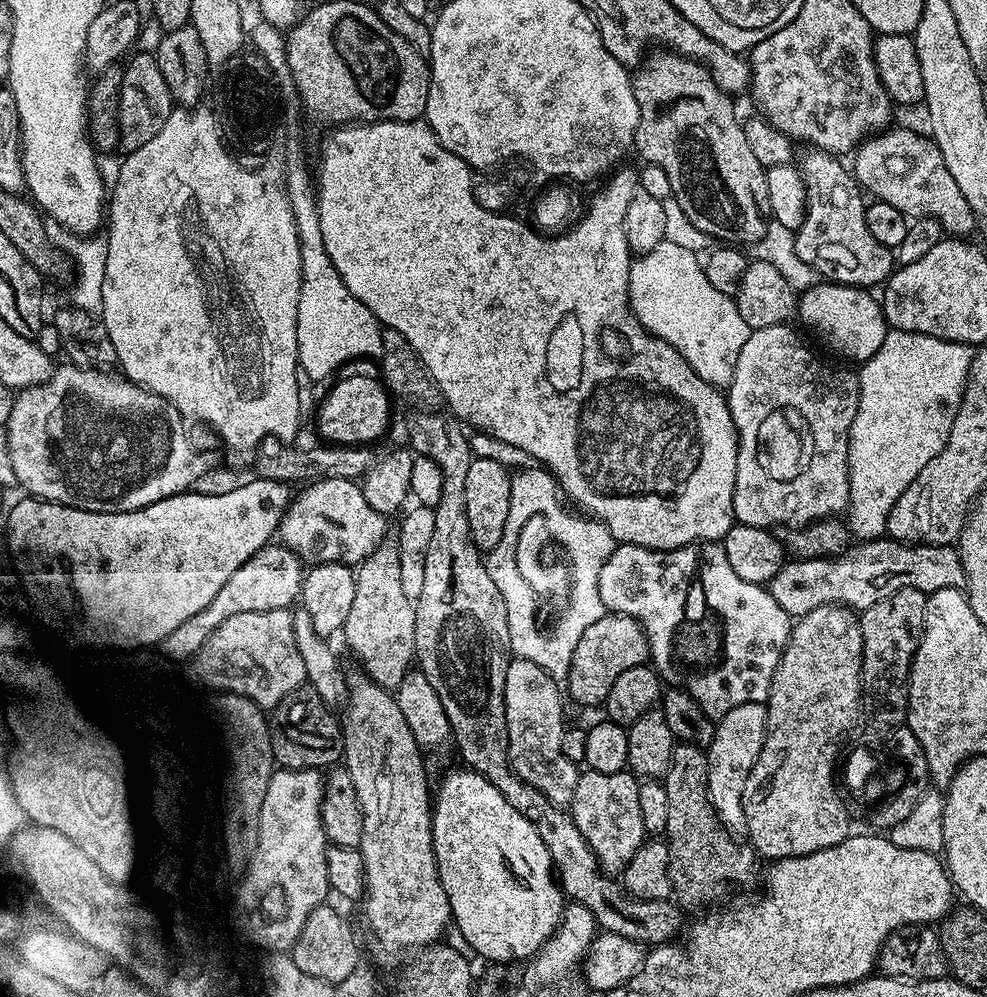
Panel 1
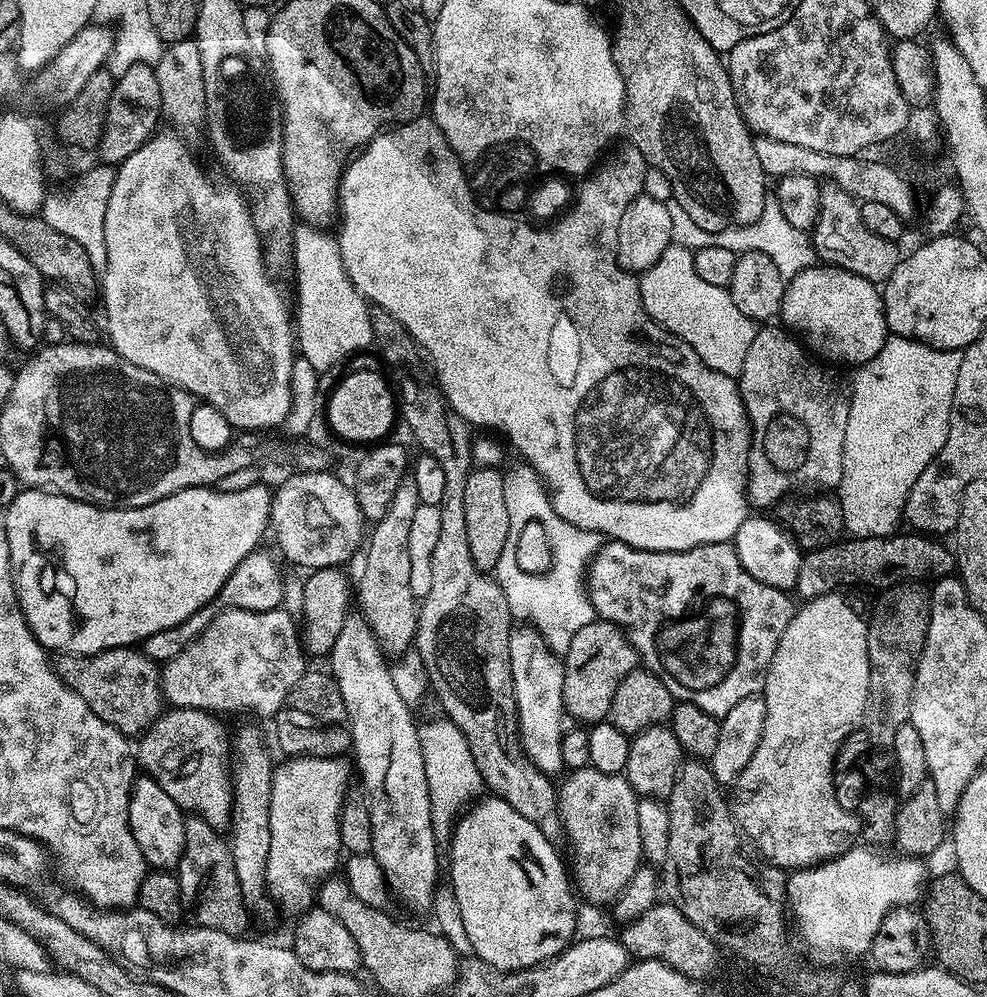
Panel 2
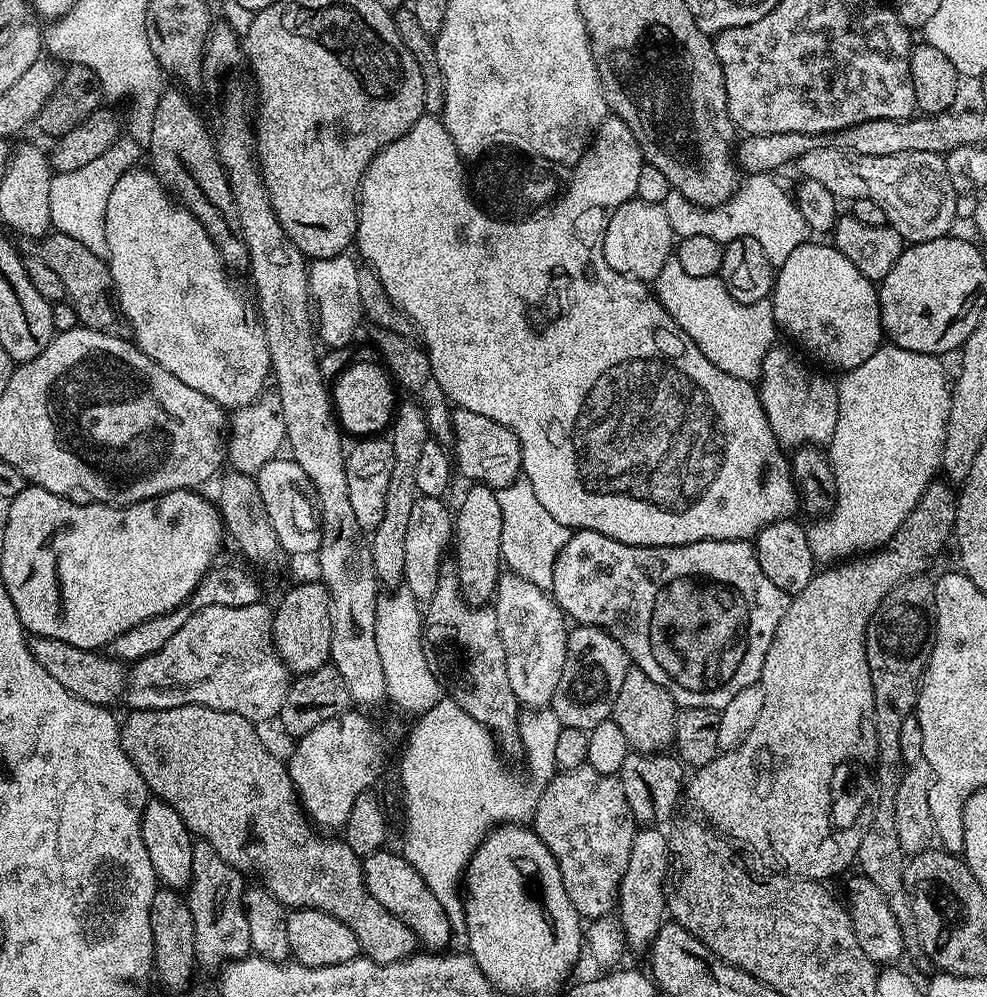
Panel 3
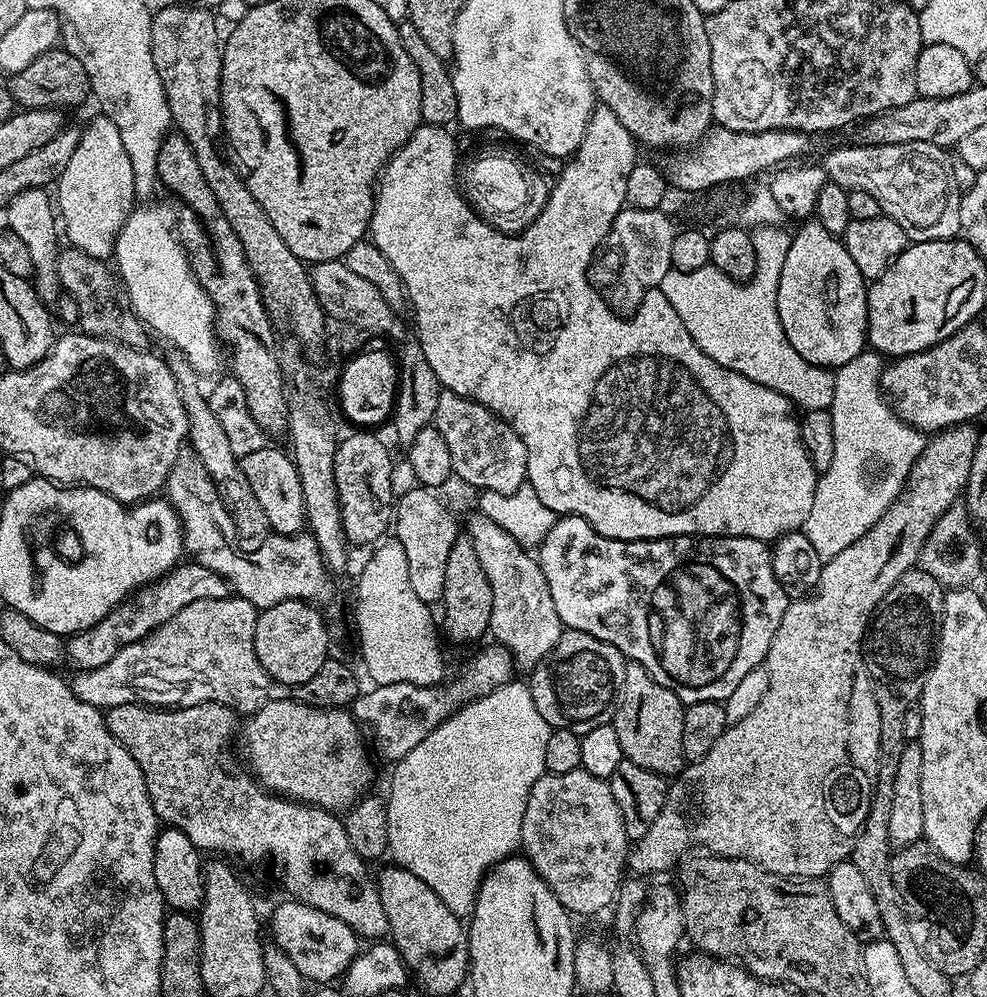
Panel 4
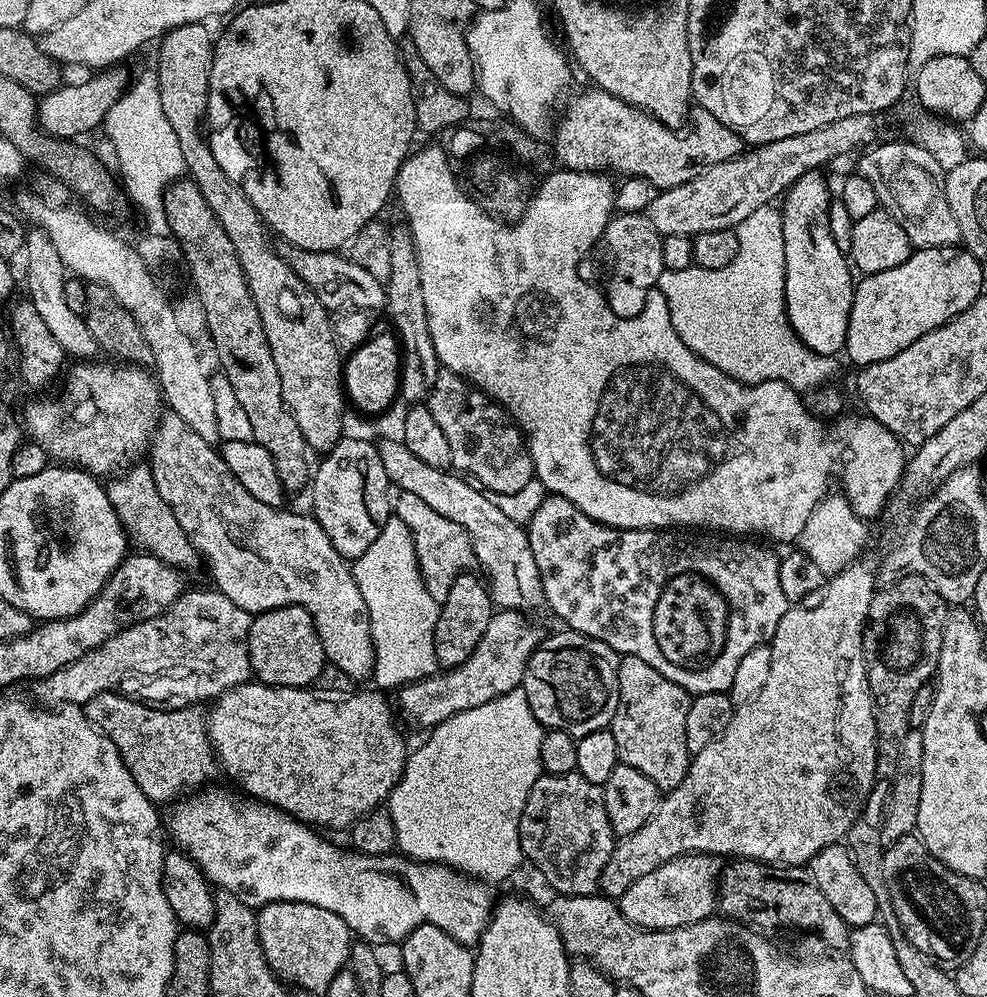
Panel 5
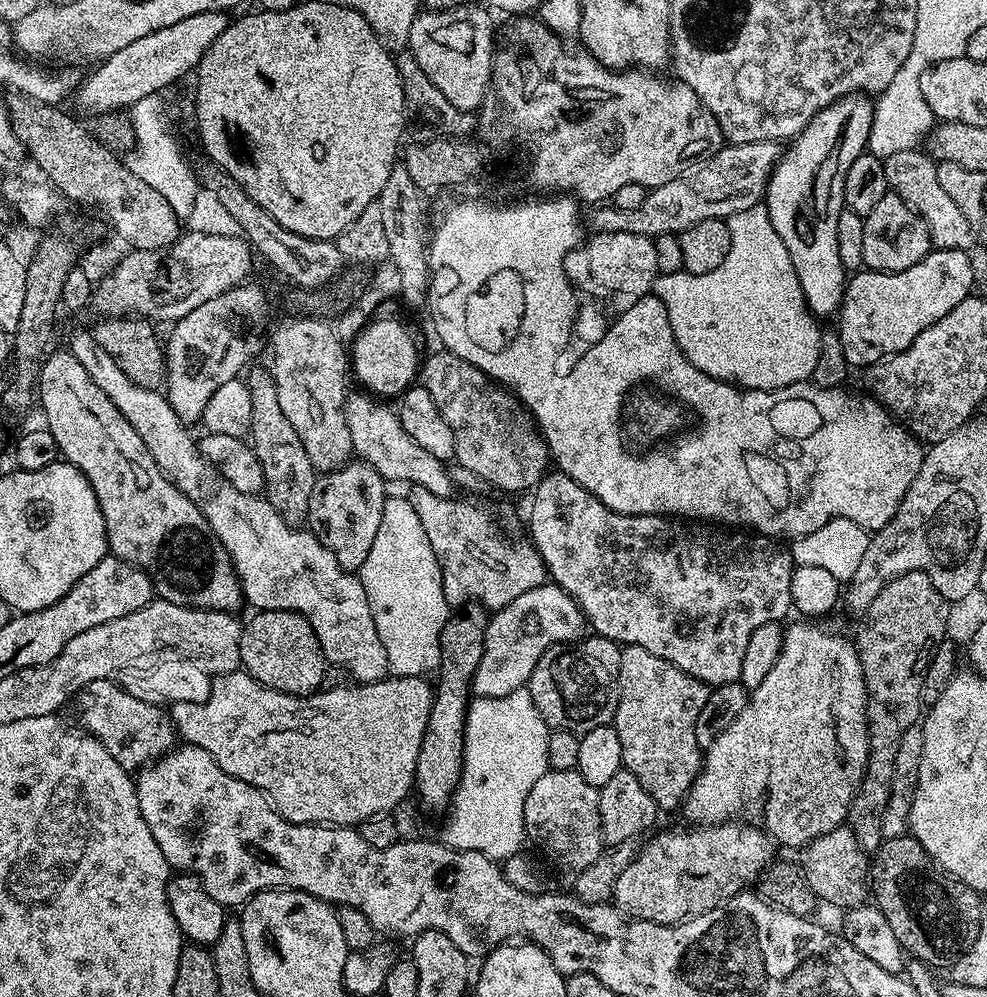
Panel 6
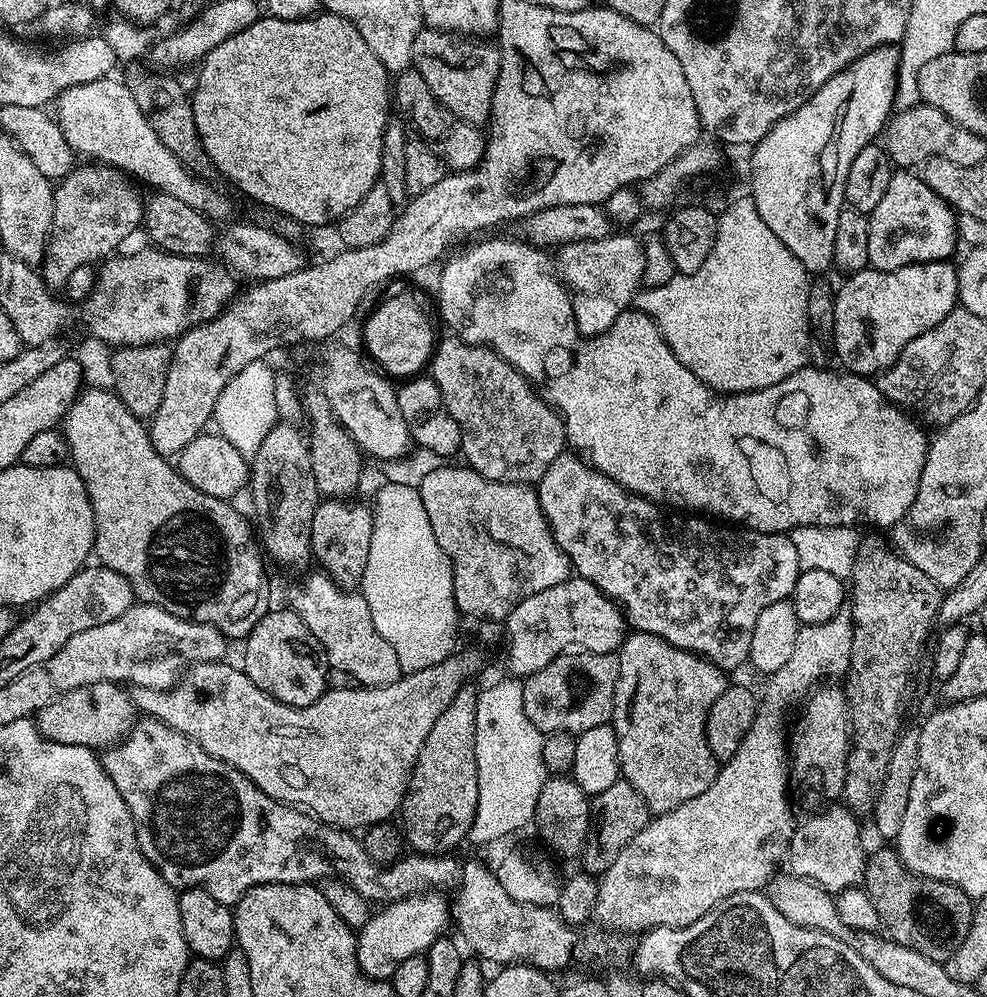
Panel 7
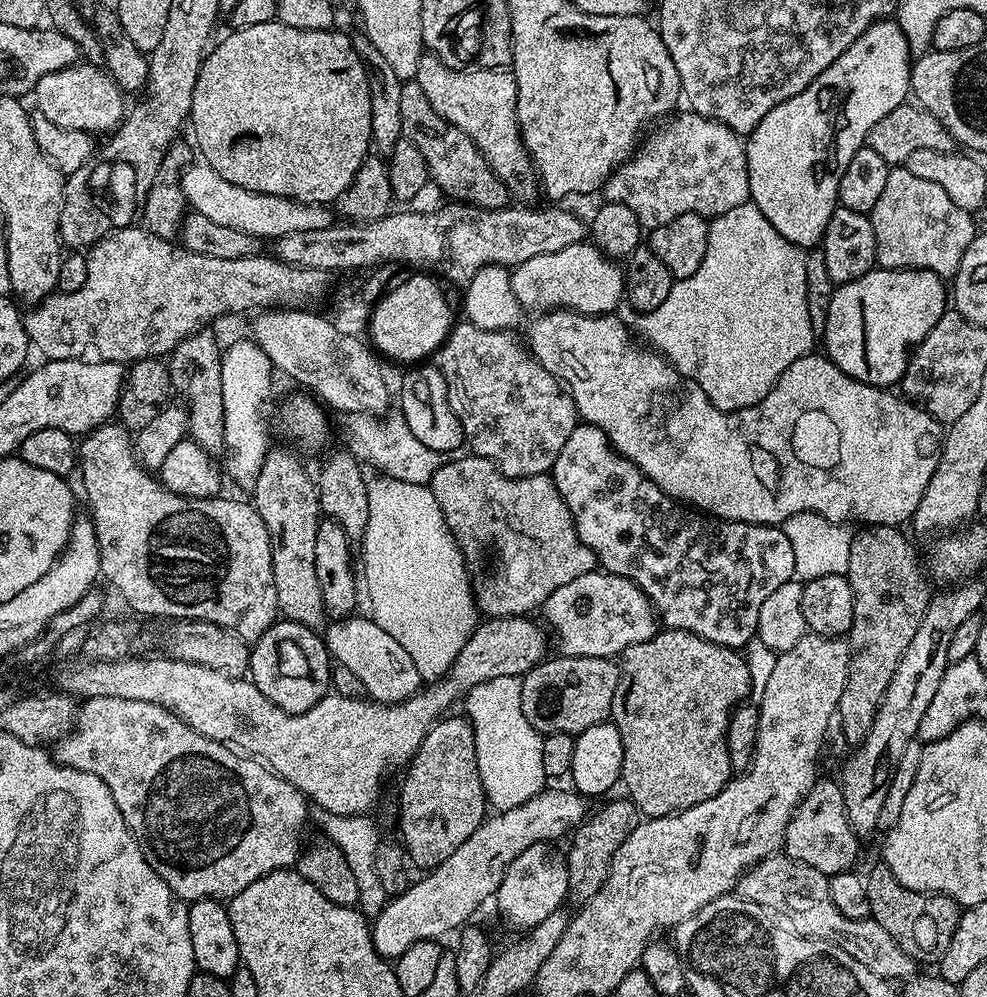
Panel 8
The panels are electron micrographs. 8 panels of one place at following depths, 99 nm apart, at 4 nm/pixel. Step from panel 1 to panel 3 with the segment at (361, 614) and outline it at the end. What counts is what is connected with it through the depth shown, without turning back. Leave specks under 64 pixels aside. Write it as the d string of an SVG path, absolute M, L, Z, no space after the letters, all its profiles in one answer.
M415 402L401 403L397 407L390 425L390 439L394 450L394 470L390 470L390 482L386 486L386 510L382 510L382 522L370 533L372 565L377 581L399 581L404 574L406 562L406 529L410 522L410 513L414 510L417 498L417 463L422 446L429 440L426 414Z

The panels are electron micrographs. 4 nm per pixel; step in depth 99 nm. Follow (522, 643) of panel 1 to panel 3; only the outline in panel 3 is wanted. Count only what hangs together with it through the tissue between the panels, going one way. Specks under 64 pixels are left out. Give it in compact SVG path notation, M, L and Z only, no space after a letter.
M526 479L515 480L510 486L499 489L496 497L498 498L498 507L502 510L502 534L500 535L500 555L503 563L507 565L516 575L534 582L534 586L545 590L552 587L552 571L554 562L566 546L570 532L562 526L562 522L550 518L549 512L542 507L542 502L538 502L538 494L534 494L534 486Z

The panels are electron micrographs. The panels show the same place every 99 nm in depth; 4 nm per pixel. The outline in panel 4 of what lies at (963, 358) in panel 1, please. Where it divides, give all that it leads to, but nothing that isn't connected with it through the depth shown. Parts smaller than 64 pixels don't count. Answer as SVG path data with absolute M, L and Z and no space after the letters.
M865 350L846 366L835 369L836 385L831 414L834 432L834 460L828 472L816 482L814 506L806 518L802 531L810 538L810 546L818 550L821 561L834 558L854 542L858 542L876 523L878 507L872 484L867 480L868 468L864 460L880 460L884 477L876 488L891 502L904 490L912 467L926 443L925 433L910 427L897 418L880 386L880 374L886 367L885 357L879 352Z

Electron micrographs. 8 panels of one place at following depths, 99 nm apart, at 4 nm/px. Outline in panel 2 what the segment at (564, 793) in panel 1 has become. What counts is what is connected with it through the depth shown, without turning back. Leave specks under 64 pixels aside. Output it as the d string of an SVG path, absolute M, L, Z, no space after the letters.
M513 627L510 634L510 666L516 695L516 724L520 728L520 744L538 770L556 774L564 768L560 737L565 731L566 713L562 698L564 662L548 647L535 627Z

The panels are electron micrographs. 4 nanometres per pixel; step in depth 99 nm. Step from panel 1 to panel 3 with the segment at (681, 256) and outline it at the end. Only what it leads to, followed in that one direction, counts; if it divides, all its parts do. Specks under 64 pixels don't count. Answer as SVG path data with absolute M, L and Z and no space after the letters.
M675 258L666 262L654 281L654 295L670 318L678 322L682 331L726 374L753 382L760 379L760 367L766 354L777 343L778 329L768 300L743 304L728 293L719 276L694 278L686 274Z

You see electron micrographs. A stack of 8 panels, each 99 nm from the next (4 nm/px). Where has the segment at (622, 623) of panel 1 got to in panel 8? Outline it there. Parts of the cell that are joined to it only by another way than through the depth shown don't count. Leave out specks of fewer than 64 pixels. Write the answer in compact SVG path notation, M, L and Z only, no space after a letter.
M553 655L535 664L522 677L522 714L526 714L526 722L542 734L579 734L590 726L605 723L611 717L619 681L620 665L615 659Z

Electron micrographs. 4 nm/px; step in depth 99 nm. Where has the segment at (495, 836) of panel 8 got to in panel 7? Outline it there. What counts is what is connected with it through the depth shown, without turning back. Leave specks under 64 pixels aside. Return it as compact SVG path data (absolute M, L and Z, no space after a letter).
M436 890L416 892L402 900L388 902L384 908L373 911L364 928L359 929L356 938L356 957L360 970L372 980L391 981L394 970L406 958L427 953L435 940L441 939L450 928L450 900Z

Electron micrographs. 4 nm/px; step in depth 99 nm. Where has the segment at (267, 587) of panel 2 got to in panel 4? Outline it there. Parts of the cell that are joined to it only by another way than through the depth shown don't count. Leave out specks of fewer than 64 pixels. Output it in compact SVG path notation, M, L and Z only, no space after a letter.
M181 562L171 568L165 576L136 589L117 608L110 610L110 614L106 614L102 622L67 637L64 656L73 664L73 669L82 672L89 672L98 666L106 666L106 662L110 662L120 650L146 638L158 626L170 622L170 618L174 618L178 610L186 610L190 602L198 602L206 598L229 598L229 596L228 583L221 576L206 570L206 566L201 564Z

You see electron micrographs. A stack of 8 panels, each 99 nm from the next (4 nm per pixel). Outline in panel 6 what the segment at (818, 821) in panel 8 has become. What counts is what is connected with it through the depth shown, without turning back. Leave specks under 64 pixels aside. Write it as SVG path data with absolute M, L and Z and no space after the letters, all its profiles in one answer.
M841 826L814 838L802 849L804 877L817 901L833 904L839 910L857 908L870 896L870 860L864 848L858 846L852 829Z

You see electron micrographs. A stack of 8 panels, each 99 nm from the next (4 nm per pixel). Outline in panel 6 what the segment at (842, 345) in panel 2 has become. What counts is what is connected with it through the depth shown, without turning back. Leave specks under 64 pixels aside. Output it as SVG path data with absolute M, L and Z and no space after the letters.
M853 94L838 98L823 108L783 149L764 191L762 203L770 214L770 222L774 222L774 230L778 230L778 238L782 238L782 242L786 242L786 250L790 250L794 274L798 274L808 309L817 318L835 317L844 303L846 269L842 266L842 258L838 258L838 218L845 211L846 170L850 170L850 162L854 162L854 158L866 151L872 125L872 105L873 101L867 95Z

